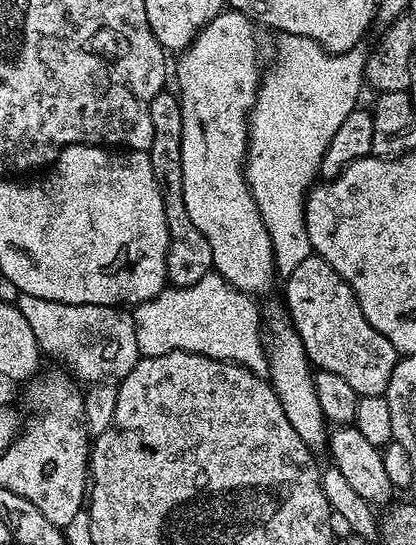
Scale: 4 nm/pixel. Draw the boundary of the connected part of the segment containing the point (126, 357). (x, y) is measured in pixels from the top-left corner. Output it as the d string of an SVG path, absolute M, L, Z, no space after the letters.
M20 294L17 303L21 316L33 328L40 351L63 358L62 365L84 383L118 380L126 376L140 360L137 332L133 328L131 310L101 304L61 304Z

